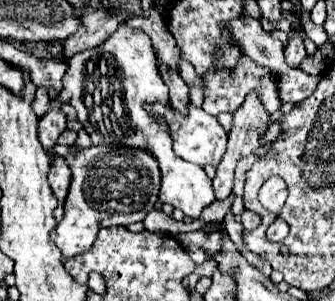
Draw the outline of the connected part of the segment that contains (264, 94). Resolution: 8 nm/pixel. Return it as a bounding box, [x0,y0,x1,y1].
[202,55,282,115]

